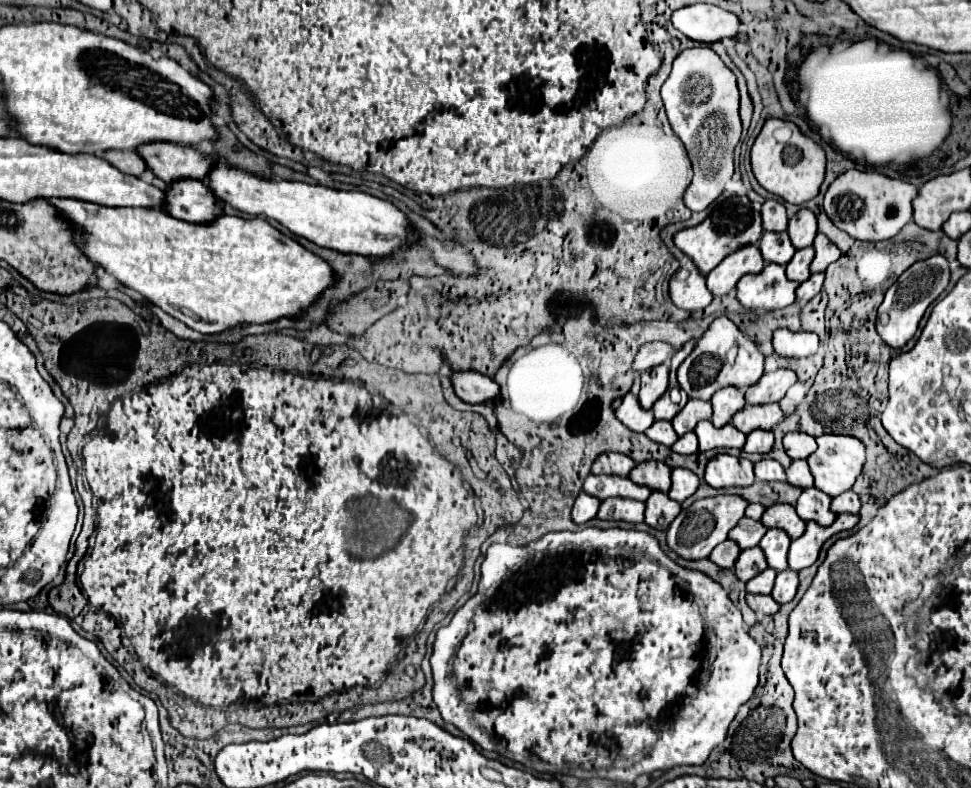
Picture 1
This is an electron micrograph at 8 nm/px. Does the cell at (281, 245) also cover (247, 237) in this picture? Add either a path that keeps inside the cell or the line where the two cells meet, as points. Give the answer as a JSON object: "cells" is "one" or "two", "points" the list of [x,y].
{"cells":"one","points":[[259,250]]}

